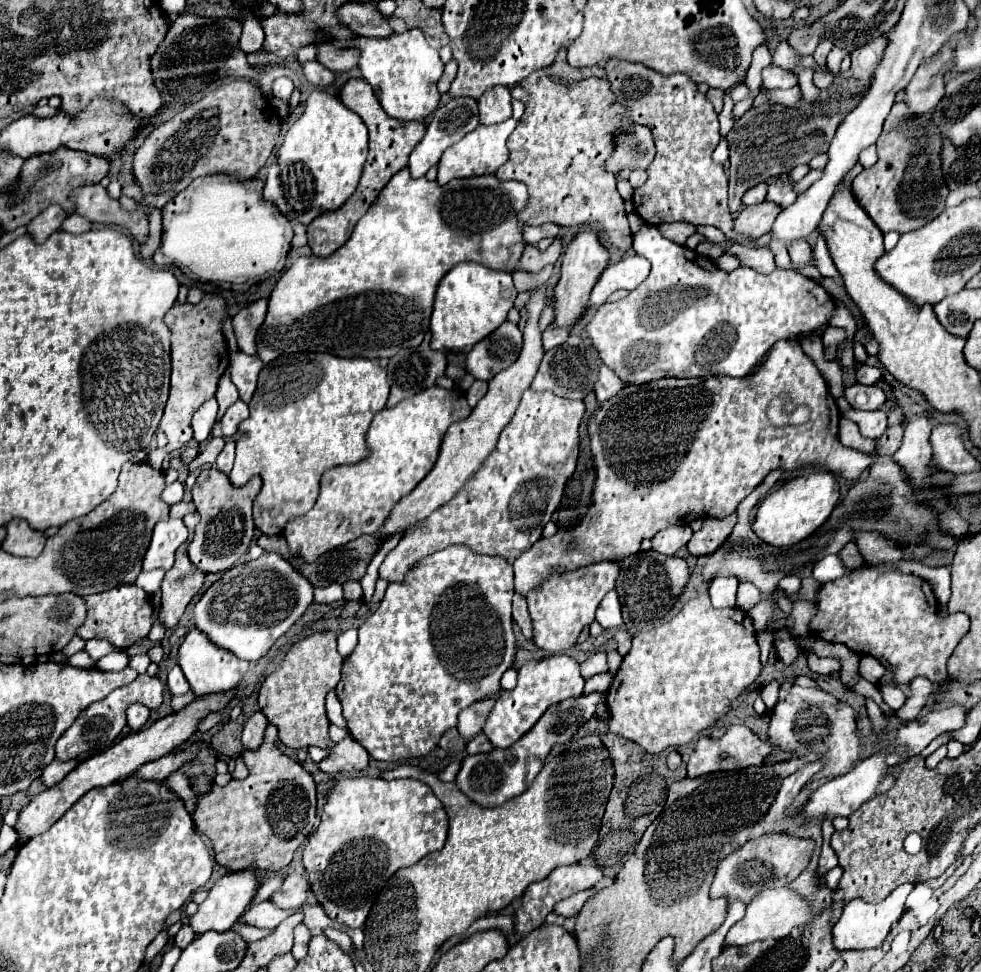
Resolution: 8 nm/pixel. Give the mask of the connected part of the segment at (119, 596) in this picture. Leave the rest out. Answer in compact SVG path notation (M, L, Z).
M123 584L119 588L101 592L101 594L93 594L93 596L85 596L85 604L87 604L87 620L85 624L77 630L77 636L81 636L83 640L91 640L91 638L105 638L111 644L115 644L117 648L129 648L133 642L147 638L153 622L153 606L151 606L151 598L145 590L141 590L135 584Z

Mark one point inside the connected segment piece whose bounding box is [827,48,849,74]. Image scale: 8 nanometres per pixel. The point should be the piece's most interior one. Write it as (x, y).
(835, 56)

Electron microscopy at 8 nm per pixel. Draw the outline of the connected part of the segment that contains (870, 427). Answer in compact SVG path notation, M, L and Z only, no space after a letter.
M849 408L849 410L843 412L843 416L845 416L847 420L853 420L853 422L859 426L859 430L861 430L861 434L863 434L865 438L877 440L877 438L881 438L881 434L883 434L885 428L887 428L887 414L885 414L883 410L863 412L863 410Z

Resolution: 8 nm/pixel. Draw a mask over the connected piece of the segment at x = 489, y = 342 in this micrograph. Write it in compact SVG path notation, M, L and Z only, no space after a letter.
M503 322L491 336L487 336L485 340L477 342L473 346L473 350L467 354L467 372L473 374L477 380L491 380L497 372L505 370L507 366L511 366L517 358L519 358L519 352L523 348L523 334L521 330L513 324L513 322Z

